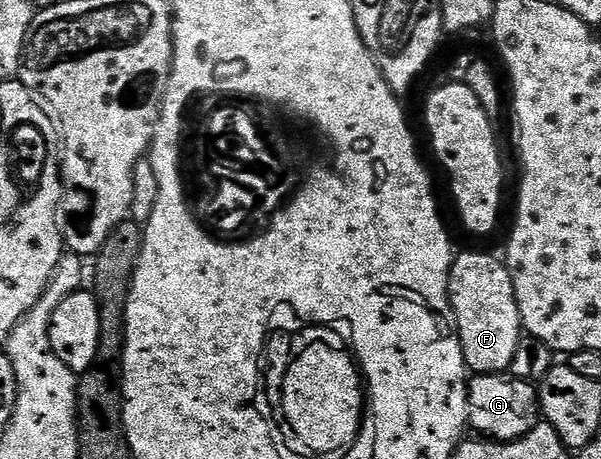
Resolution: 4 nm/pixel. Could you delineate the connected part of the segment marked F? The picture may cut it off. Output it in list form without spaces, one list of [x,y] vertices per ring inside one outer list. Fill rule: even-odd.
[[[480,251],[457,254],[452,260],[452,272],[448,274],[448,300],[452,302],[456,328],[460,331],[464,366],[476,375],[499,375],[507,372],[514,361],[514,351],[518,349],[522,338],[520,310],[507,266],[501,260],[499,263],[494,256],[483,255]]]

